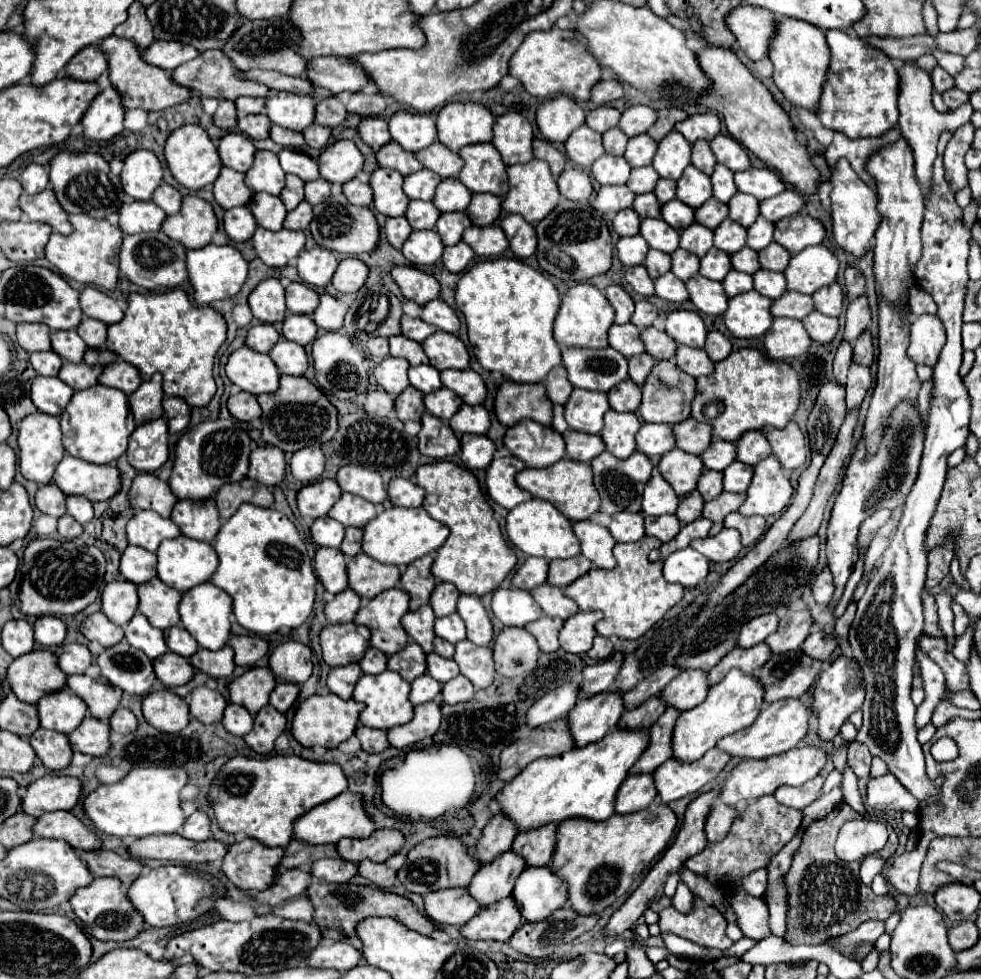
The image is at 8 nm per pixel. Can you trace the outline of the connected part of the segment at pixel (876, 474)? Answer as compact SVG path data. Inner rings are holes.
M898 404L894 416L890 416L890 424L886 426L886 438L882 440L882 448L874 460L864 460L862 456L862 440L852 456L852 462L844 476L844 486L838 492L836 504L832 508L832 516L828 522L828 536L826 536L826 560L828 570L834 576L834 596L828 602L828 608L834 610L844 586L858 562L858 528L860 524L872 516L878 508L896 508L904 504L904 498L910 492L910 484L914 484L914 476L918 476L918 464L922 456L924 444L924 422L918 410L912 404Z

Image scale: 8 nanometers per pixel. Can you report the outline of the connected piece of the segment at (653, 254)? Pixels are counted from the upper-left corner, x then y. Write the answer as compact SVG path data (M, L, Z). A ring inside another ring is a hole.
M650 250L648 256L646 256L646 262L644 262L648 274L652 278L658 278L662 274L666 274L670 268L672 268L672 260L666 252L658 252L658 250Z

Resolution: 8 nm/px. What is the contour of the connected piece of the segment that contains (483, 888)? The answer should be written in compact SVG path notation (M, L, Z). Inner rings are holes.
M506 852L500 860L494 860L494 864L476 872L468 886L468 894L480 904L480 908L488 908L490 904L510 896L510 888L514 888L514 880L524 868L522 858L514 856L514 852Z

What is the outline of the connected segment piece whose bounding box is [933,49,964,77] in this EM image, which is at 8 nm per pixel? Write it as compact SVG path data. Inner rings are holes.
M936 49L933 52L934 57L936 58L938 64L944 68L951 76L956 76L958 72L962 71L964 65L964 57L957 56L952 53L943 52Z

